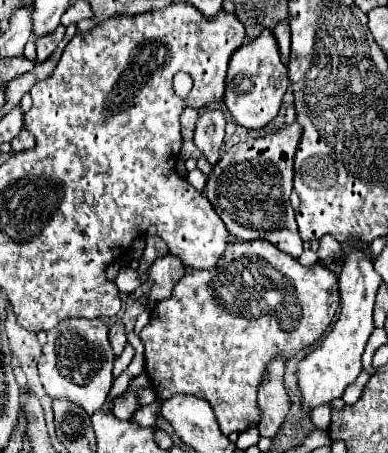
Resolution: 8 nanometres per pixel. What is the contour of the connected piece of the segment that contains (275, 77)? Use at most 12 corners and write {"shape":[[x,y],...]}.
{"shape":[[270,31],[230,57],[224,103],[246,129],[268,125],[288,89]]}

